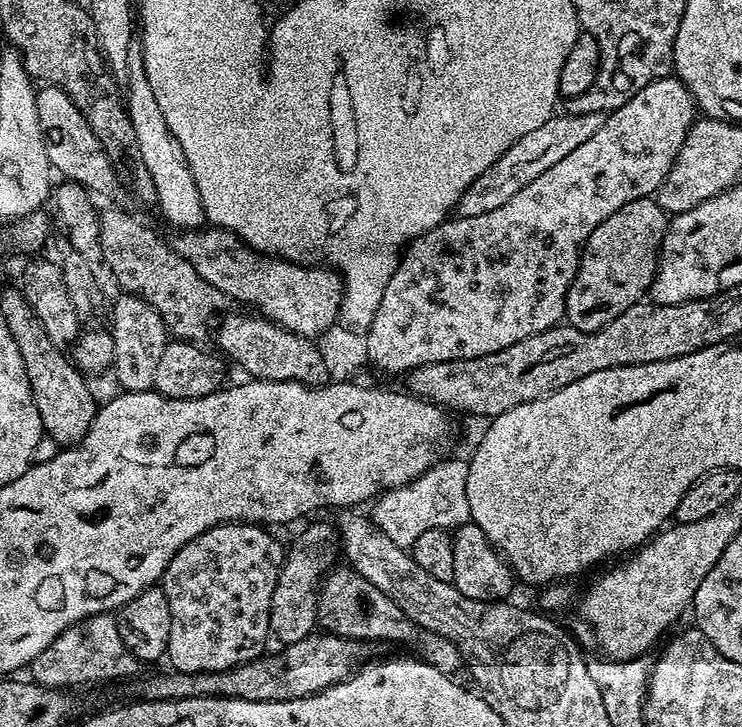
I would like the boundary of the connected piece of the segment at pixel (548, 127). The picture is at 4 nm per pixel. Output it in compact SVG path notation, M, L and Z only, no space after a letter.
M554 114L542 126L538 126L538 130L532 130L530 134L526 134L526 138L518 138L518 142L514 142L514 146L510 146L510 150L506 150L506 154L502 154L502 158L498 158L498 162L490 166L490 170L482 173L462 194L460 203L454 209L455 215L478 218L478 214L490 214L490 210L506 206L506 202L510 202L510 198L514 198L518 190L530 186L530 182L534 182L538 174L546 174L550 166L562 162L562 154L566 154L566 150L572 152L572 138L564 140L550 136L558 134L554 128L558 124L550 122L554 122Z

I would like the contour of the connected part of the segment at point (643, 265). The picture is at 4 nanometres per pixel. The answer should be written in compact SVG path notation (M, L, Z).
M659 199L635 200L625 208L619 208L610 218L606 218L590 234L580 253L580 265L576 278L568 291L568 304L564 307L567 323L579 332L597 332L626 310L636 307L649 295L652 279L656 276L656 262L660 259L660 244L670 223Z

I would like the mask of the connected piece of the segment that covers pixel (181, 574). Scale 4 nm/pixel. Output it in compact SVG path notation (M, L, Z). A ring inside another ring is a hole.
M247 522L217 524L198 534L198 538L186 542L186 546L175 552L171 562L165 566L162 587L170 614L166 660L172 663L175 671L226 671L261 655L259 644L264 640L263 632L266 632L265 617L286 555L285 545L280 545L268 532L271 531L259 524Z

